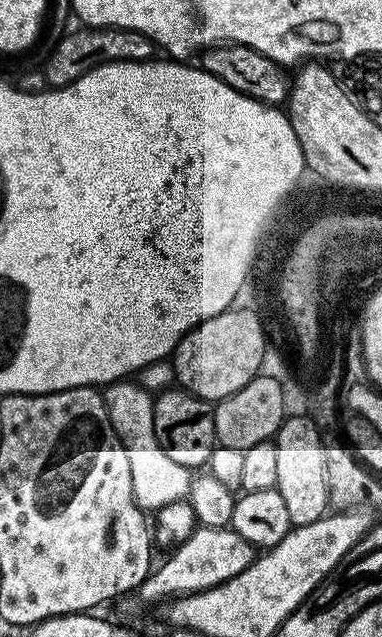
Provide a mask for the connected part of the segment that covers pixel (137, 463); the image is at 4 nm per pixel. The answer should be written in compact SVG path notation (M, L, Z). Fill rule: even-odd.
M119 380L105 387L106 411L112 428L122 442L124 452L128 452L128 468L132 468L132 496L144 512L157 512L168 504L183 501L190 493L192 471L176 464L168 457L168 452L160 448L154 427L154 398L134 380Z

